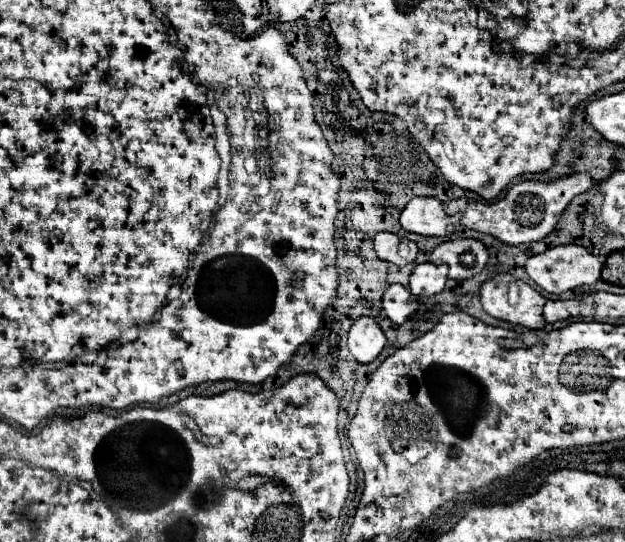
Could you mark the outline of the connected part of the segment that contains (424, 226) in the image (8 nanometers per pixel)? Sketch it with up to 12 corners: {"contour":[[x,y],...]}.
{"contour":[[414,197],[400,215],[404,231],[446,237],[460,215],[436,197]]}

